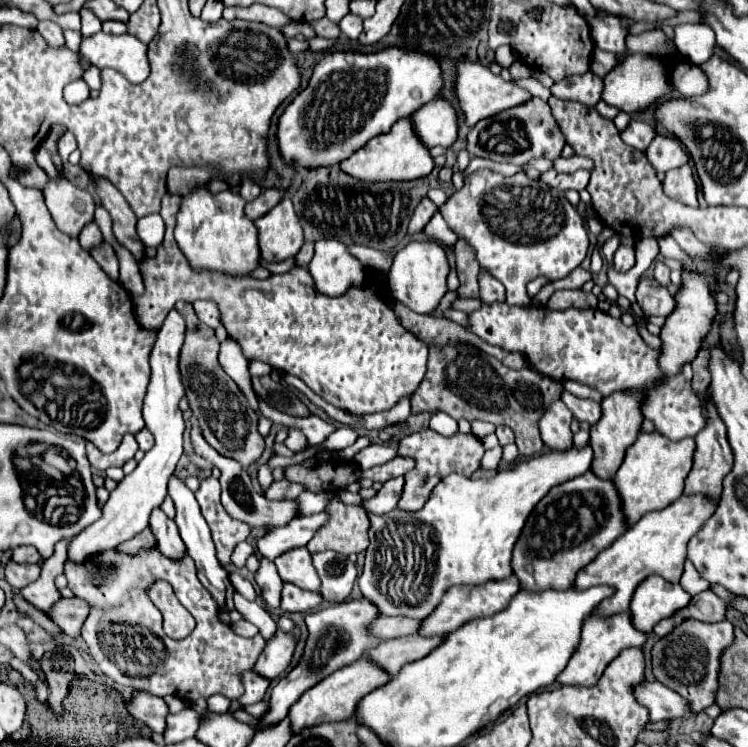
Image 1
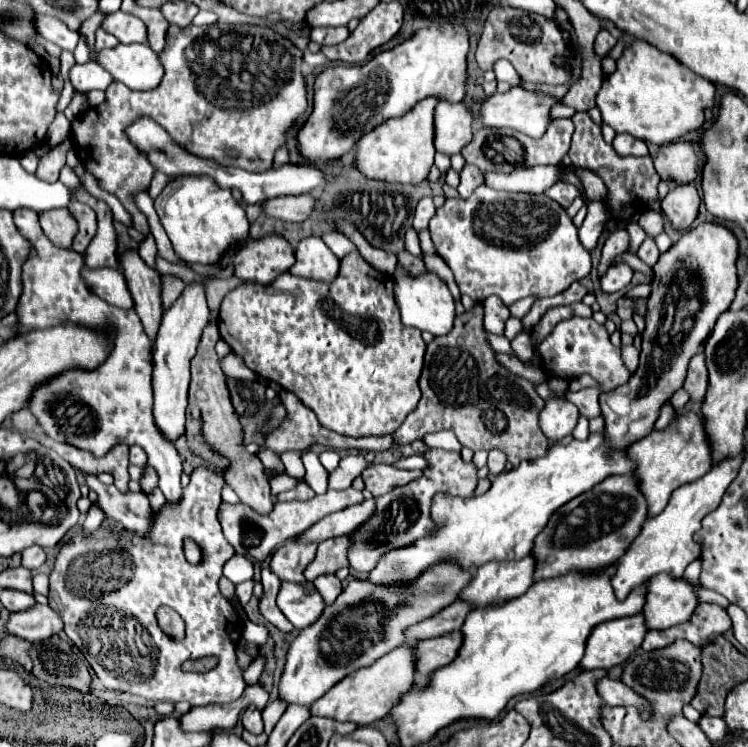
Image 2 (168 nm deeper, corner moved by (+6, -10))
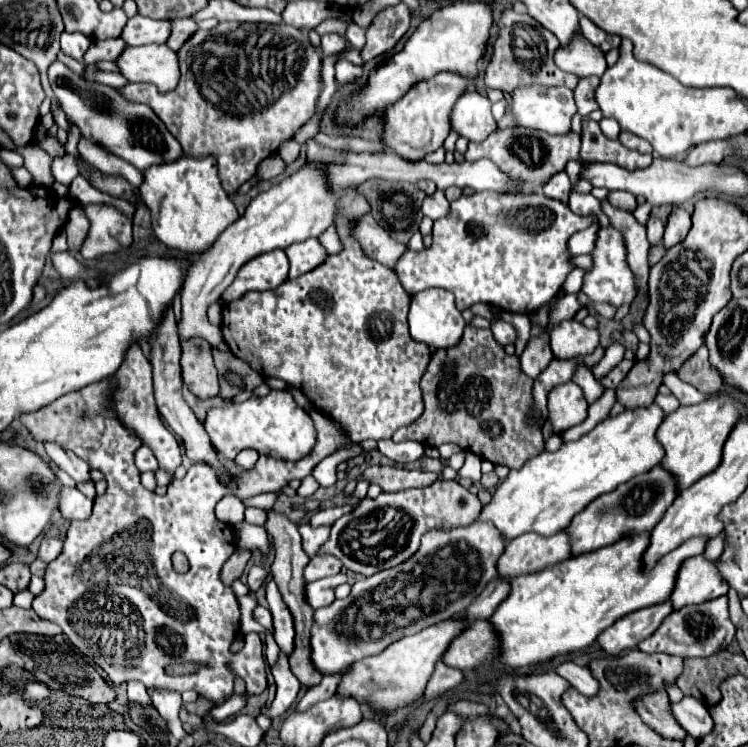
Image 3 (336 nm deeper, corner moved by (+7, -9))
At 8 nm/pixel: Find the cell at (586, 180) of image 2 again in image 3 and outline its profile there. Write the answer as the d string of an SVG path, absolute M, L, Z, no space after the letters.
M610 192L608 196L608 202L618 208L618 210L624 210L624 212L634 212L636 210L636 196L634 194L628 194L628 192Z

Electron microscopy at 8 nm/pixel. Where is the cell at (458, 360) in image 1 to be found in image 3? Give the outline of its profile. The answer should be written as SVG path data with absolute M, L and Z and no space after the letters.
M474 326L464 328L464 338L458 346L450 350L438 350L422 378L424 392L424 414L410 426L396 430L392 436L394 442L414 440L428 446L440 446L446 442L458 444L460 448L490 460L494 466L520 468L528 458L544 450L544 438L538 426L526 422L526 412L532 406L532 378L520 372L520 362L516 356L508 356L504 348L492 338L490 330L480 330Z

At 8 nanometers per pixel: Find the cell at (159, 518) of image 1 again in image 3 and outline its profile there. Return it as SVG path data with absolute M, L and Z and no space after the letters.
M44 442L44 448L50 456L50 460L62 468L66 474L70 474L70 478L74 478L76 482L84 482L88 480L88 472L90 472L90 466L78 458L76 454L72 454L72 450L64 450L62 446L58 446L56 442Z

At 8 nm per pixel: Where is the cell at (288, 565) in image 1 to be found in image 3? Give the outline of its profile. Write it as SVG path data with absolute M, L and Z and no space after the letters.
M302 524L300 528L300 534L302 534L302 548L304 552L312 558L316 554L316 550L328 540L328 526L310 526L310 524Z

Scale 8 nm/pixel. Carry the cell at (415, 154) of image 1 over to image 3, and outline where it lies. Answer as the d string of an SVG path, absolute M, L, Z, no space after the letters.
M440 72L430 80L414 84L396 104L386 110L384 142L388 144L388 148L410 160L420 160L428 152L438 150L450 132L448 116L452 112L452 106L468 86L470 80L456 72Z

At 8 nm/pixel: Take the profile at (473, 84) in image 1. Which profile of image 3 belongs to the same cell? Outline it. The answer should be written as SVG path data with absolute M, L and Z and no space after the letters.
M526 86L512 92L512 110L518 126L548 134L568 134L576 110L574 94L566 86Z

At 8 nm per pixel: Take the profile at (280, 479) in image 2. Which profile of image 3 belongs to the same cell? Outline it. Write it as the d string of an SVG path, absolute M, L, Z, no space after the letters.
M272 492L258 494L258 496L250 496L250 498L242 500L242 504L246 508L250 508L250 506L254 506L254 508L272 508L274 502L276 502L276 494L272 494Z

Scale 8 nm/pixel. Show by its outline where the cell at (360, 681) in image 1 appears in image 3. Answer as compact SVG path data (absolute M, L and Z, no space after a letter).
M454 616L444 622L438 622L436 626L428 626L420 634L400 638L400 642L394 642L392 646L388 646L388 650L352 664L350 672L342 678L342 684L338 686L338 694L354 696L358 702L368 702L376 710L386 710L386 712L412 704L424 692L436 662L448 650L450 642L456 636L460 636L462 630L466 628L468 622L460 622L460 618Z

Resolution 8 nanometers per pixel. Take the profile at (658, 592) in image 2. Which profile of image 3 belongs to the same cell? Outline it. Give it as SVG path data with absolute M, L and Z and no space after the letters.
M694 556L682 564L670 602L674 604L674 610L678 610L682 606L714 600L728 590L730 586L720 578L716 562L706 556Z

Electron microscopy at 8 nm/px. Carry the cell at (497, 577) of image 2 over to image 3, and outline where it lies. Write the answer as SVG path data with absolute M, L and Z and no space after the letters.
M566 528L548 538L542 538L540 534L522 534L506 544L506 550L498 560L498 576L514 578L540 572L568 556L572 556L572 548Z

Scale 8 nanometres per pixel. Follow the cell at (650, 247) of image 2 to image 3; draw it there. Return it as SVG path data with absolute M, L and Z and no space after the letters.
M650 214L648 222L646 222L646 228L648 228L648 240L650 240L650 244L658 244L662 240L662 234L664 234L664 222L658 216Z

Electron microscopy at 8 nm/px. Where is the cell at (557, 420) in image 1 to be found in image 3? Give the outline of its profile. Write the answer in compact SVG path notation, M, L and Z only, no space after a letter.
M566 382L566 386L556 386L548 394L548 418L556 434L562 434L566 428L580 424L586 418L588 402L584 392L576 382Z

